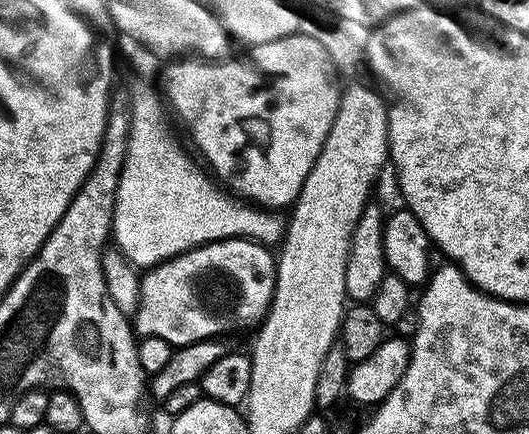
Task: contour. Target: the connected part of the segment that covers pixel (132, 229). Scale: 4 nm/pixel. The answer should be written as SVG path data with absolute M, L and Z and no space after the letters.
M131 31L118 34L117 49L122 60L124 57L128 67L135 72L136 81L135 86L129 89L131 126L127 136L125 163L119 176L119 186L115 196L115 213L111 216L114 248L123 253L125 259L132 265L146 271L152 265L159 265L179 253L187 253L191 249L196 249L198 245L207 245L211 241L225 241L229 237L242 237L257 241L260 245L274 246L274 241L276 244L285 233L284 222L282 220L279 222L274 212L251 203L244 203L226 188L220 187L209 176L208 170L175 142L175 137L167 126L168 114L165 112L165 101L157 88L157 78L161 73L159 56L145 43L141 43Z

